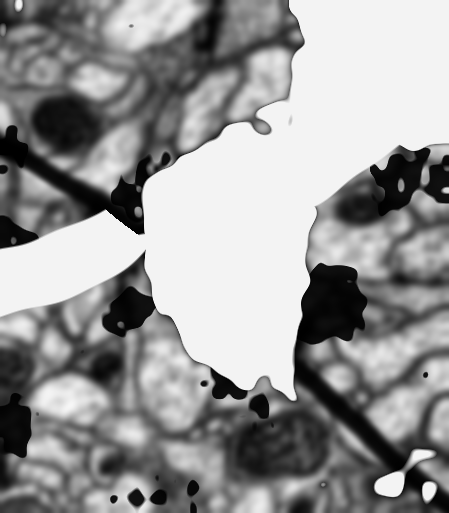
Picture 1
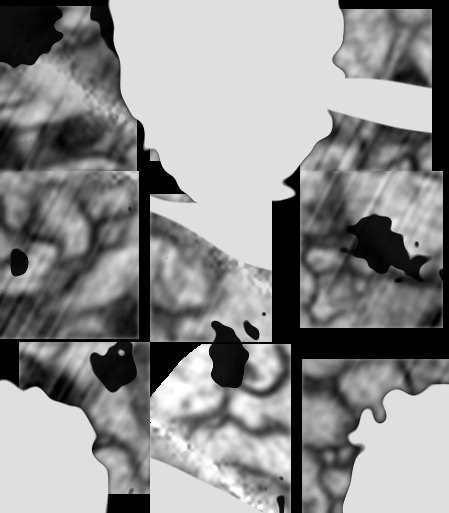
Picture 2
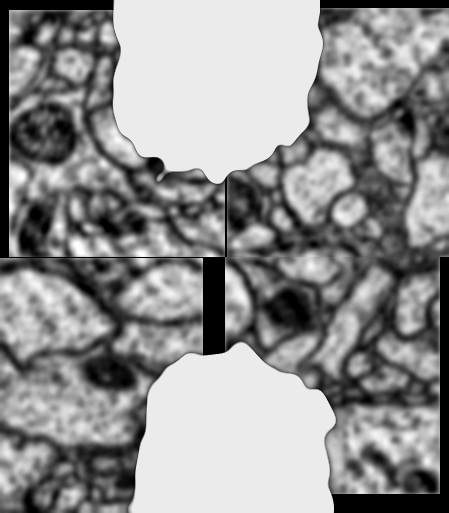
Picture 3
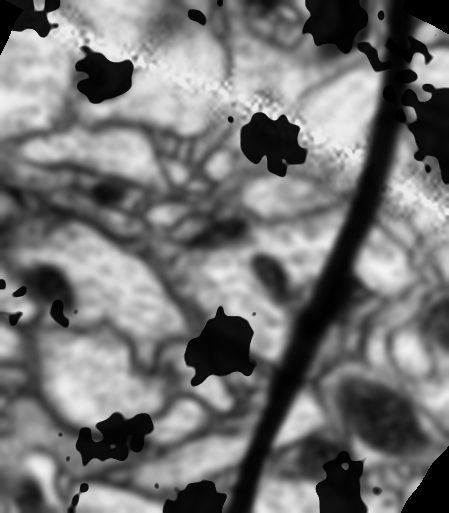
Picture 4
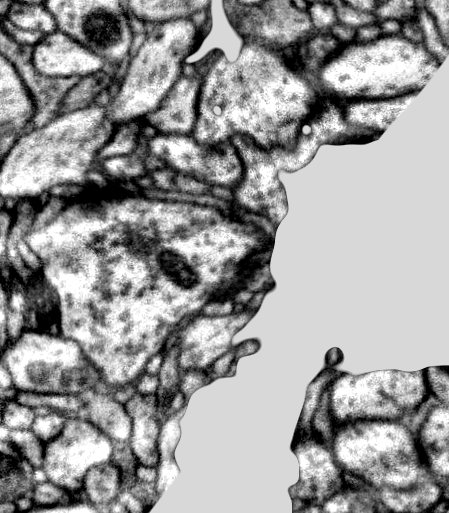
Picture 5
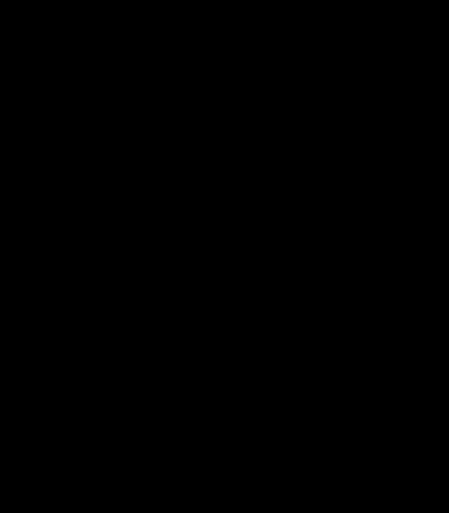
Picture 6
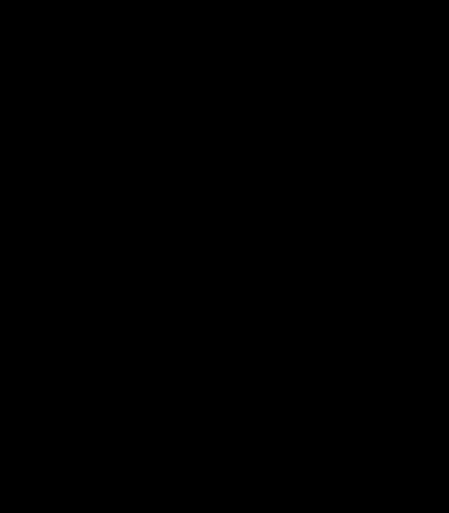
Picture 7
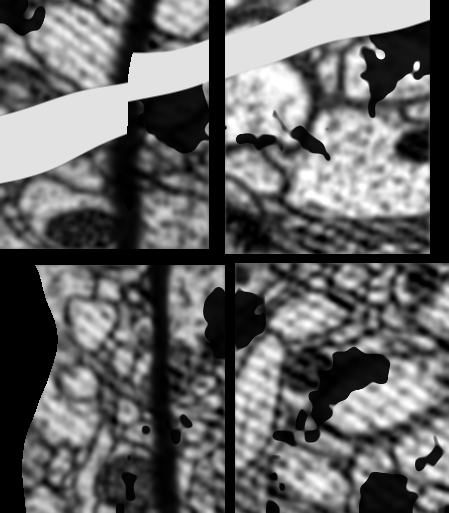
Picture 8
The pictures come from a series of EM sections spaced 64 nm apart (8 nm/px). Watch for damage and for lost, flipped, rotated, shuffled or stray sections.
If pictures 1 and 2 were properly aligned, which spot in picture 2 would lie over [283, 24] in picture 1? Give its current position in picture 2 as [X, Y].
[372, 285]

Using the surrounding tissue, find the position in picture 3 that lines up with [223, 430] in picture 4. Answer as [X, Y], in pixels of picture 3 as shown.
[370, 325]

